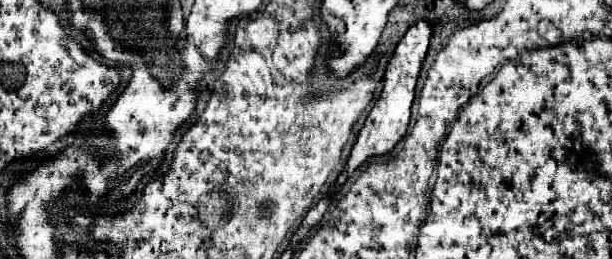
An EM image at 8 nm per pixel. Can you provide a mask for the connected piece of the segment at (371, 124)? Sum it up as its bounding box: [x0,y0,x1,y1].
[346,20,434,174]

